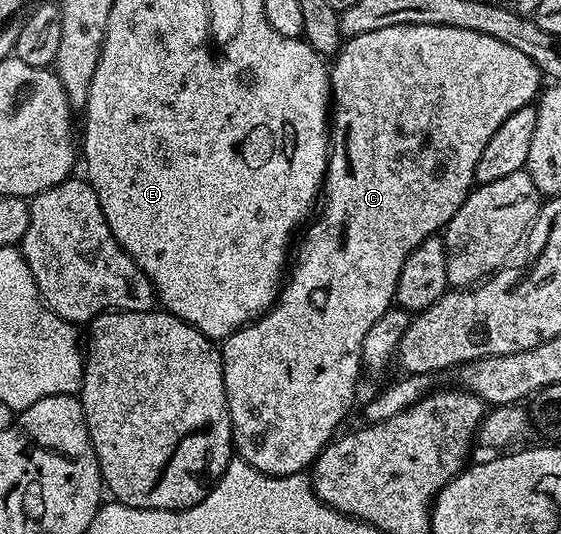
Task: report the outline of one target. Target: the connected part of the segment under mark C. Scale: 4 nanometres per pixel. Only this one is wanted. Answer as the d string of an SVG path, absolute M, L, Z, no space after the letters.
M392 25L391 28L354 35L344 40L329 67L331 138L319 214L304 228L306 231L305 236L304 231L300 236L301 244L300 239L296 244L291 270L284 280L276 303L258 319L228 335L219 347L225 396L233 426L233 446L240 459L247 461L264 475L300 475L317 462L317 456L338 434L337 426L344 421L345 414L353 407L353 398L357 395L357 378L363 374L363 337L367 337L367 329L371 329L371 325L375 325L375 321L379 321L379 317L383 317L383 313L387 313L394 306L403 261L407 261L409 254L420 243L427 241L427 237L438 234L449 224L451 217L455 217L459 205L463 205L463 201L475 186L475 165L479 165L479 157L487 141L491 141L495 129L499 129L499 125L503 125L503 121L507 121L511 113L530 106L542 87L541 70L533 64L531 57L523 57L519 49L511 49L511 45L503 45L503 41L495 37L487 37L470 29L443 25Z

